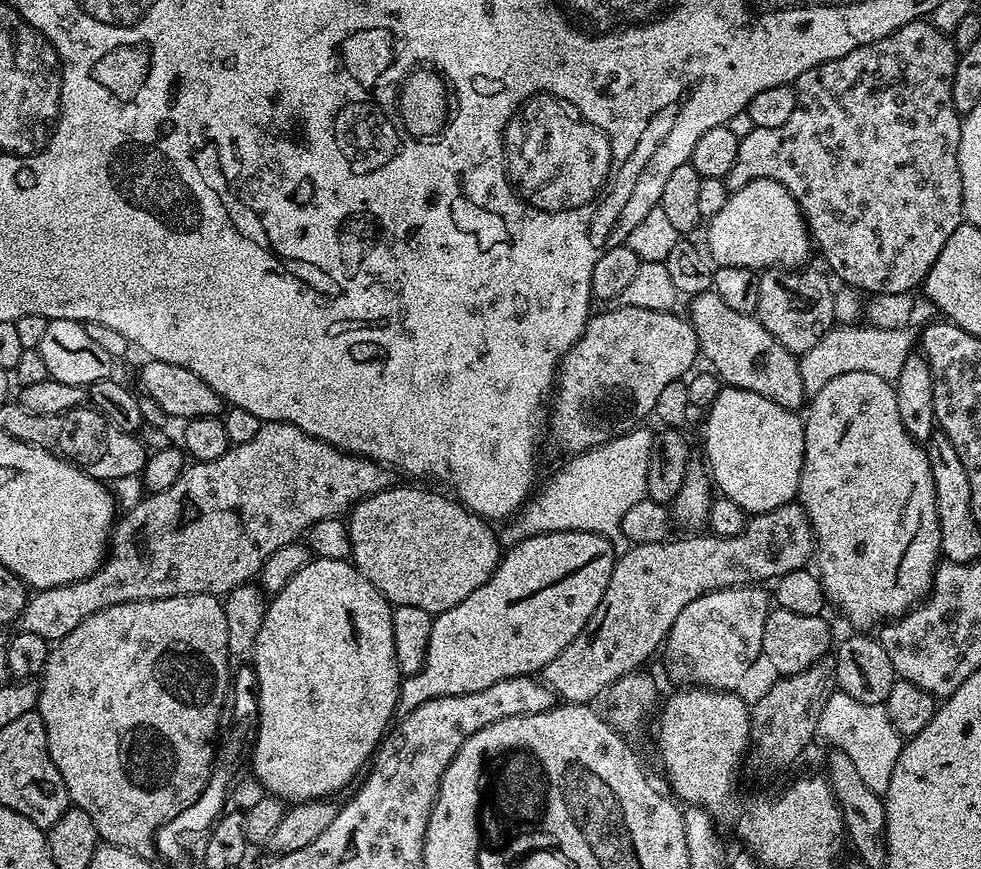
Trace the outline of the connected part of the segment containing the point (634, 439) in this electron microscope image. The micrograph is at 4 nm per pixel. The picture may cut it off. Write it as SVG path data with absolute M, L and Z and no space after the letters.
M637 426L631 432L623 432L621 436L615 436L602 446L573 455L569 459L572 461L544 489L541 487L539 491L529 496L523 508L507 521L508 529L505 530L504 536L502 532L503 543L511 546L519 540L525 540L543 532L593 532L606 537L614 545L617 553L628 551L630 545L622 534L622 518L625 517L626 510L634 506L634 502L645 499L648 495L646 466L650 462L653 433L647 432L646 429L647 427Z

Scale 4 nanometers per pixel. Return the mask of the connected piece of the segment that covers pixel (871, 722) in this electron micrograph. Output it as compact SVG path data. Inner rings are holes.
M834 690L822 708L817 733L822 740L824 738L830 742L831 747L847 754L861 775L862 782L866 783L870 790L880 795L887 792L890 775L893 773L894 763L898 760L904 740L894 730L883 705L858 702L845 692Z

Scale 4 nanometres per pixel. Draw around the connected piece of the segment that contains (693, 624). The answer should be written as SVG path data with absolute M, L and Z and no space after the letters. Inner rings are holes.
M760 586L718 588L690 602L674 620L666 639L668 664L678 679L689 676L696 686L736 690L752 663L762 656L762 630L770 611L770 596Z

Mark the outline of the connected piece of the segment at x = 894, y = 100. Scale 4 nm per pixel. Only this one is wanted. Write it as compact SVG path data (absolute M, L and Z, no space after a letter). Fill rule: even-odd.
M921 18L894 30L886 38L875 40L866 46L858 46L858 50L850 50L850 54L842 58L822 62L806 70L806 74L802 74L794 81L796 109L794 114L790 114L789 120L782 122L782 126L753 128L750 134L740 138L738 154L727 176L723 177L729 193L736 192L742 186L746 186L746 182L758 178L770 178L786 186L786 190L790 190L790 194L796 199L800 211L804 214L804 221L808 223L808 235L812 238L815 251L824 255L829 268L827 271L837 281L840 279L840 282L864 294L902 294L903 292L911 293L912 288L919 289L924 279L928 277L930 266L934 266L938 254L942 254L942 246L946 246L950 234L954 234L954 230L958 230L958 226L964 220L962 174L958 166L958 142L962 116L957 112L952 101L957 59L956 45L952 43L949 33L938 31L931 22Z

